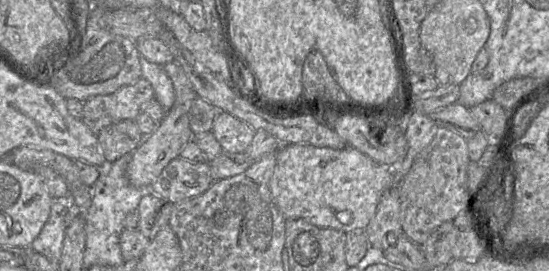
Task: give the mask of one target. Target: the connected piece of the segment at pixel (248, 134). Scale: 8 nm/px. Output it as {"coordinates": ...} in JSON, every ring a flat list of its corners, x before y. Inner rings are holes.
{"coordinates":[[218,111,213,122,212,133,223,151,242,153,251,144,256,130,232,114]]}

